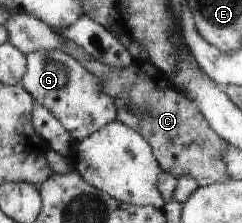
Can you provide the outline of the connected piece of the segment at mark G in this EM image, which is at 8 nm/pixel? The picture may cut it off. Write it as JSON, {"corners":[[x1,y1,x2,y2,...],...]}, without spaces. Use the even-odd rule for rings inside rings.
{"corners":[[41,49,26,55,28,71,20,84,33,95,36,104,45,107,69,131,75,142,81,142,118,118,113,99,102,91,98,78,63,50]]}

